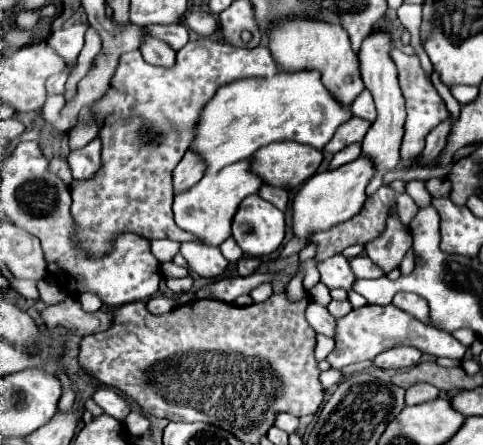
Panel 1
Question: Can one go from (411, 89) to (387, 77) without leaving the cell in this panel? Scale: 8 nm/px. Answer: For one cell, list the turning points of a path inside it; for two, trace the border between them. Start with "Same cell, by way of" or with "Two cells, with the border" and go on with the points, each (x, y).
Two cells, with the border (394, 47), (390, 51), (390, 57), (398, 72), (399, 86), (405, 99), (405, 110), (407, 110), (405, 133), (399, 152), (401, 160)

